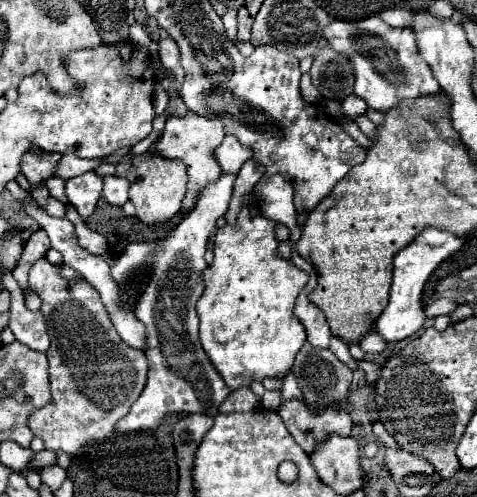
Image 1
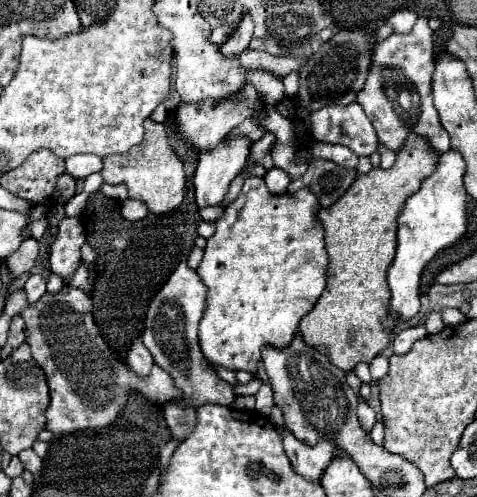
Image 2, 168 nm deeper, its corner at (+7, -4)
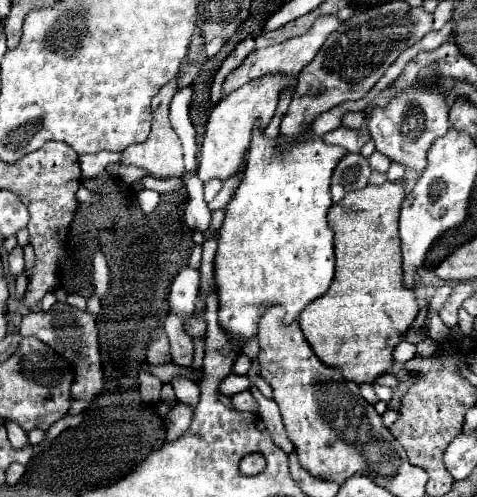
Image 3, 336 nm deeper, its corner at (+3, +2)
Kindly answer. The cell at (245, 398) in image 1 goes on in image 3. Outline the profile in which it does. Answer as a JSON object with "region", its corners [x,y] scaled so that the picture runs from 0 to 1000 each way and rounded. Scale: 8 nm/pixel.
{"region":[[[352,638],[348,650],[348,674],[356,682],[356,714],[361,714],[361,730],[377,734],[377,738],[398,738],[403,734],[403,678],[386,666],[382,642],[373,638]]]}

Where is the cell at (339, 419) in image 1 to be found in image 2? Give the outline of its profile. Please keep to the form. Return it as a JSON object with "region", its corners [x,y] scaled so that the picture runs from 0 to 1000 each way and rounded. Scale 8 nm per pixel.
{"region":[[[600,859],[591,867],[591,891],[604,924],[612,928],[616,944],[650,968],[667,968],[675,948],[688,940],[688,932],[700,920],[704,887],[696,883],[675,883],[662,895],[646,895],[629,883],[621,883]]]}

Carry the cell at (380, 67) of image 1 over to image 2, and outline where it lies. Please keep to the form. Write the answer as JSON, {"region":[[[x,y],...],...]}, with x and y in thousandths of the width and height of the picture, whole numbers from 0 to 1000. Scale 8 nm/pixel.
{"region":[[[881,34],[868,58],[851,70],[822,66],[818,74],[788,82],[780,91],[780,139],[763,179],[746,187],[746,203],[759,211],[763,227],[780,243],[792,280],[822,304],[843,296],[851,272],[876,268],[901,280],[901,292],[935,308],[943,300],[943,280],[922,252],[918,223],[906,207],[906,143],[910,143],[910,99],[906,99],[906,58],[897,42]]]}

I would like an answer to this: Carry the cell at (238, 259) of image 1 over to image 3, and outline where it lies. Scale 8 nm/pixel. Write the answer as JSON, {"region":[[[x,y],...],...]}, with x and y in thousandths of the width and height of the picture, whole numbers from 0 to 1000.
{"region":[[[545,252],[528,268],[528,288],[520,300],[520,332],[507,368],[499,372],[495,392],[474,412],[474,441],[457,465],[457,505],[449,521],[453,573],[461,598],[461,654],[478,666],[482,678],[512,690],[537,674],[541,642],[562,614],[591,614],[600,622],[595,646],[608,650],[625,642],[629,626],[679,594],[700,557],[700,493],[696,461],[688,457],[683,429],[696,416],[692,400],[692,360],[704,324],[730,304],[683,292],[675,276],[654,272],[646,256],[629,268],[625,288],[604,304],[579,304],[579,280],[562,280]]]}

